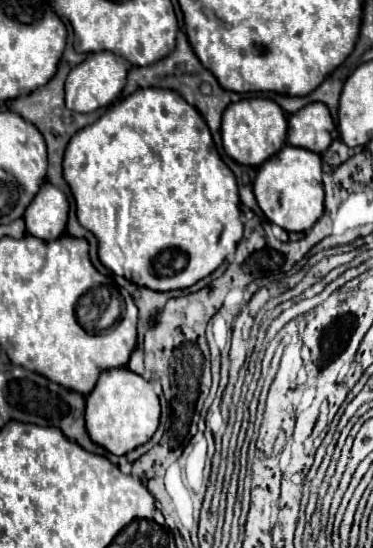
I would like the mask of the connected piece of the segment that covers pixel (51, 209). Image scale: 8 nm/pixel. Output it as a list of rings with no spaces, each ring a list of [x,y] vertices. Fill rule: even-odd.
[[[44,182],[38,196],[30,202],[30,208],[26,208],[24,222],[26,232],[52,242],[58,236],[62,236],[68,220],[68,200],[62,190],[52,186],[50,182]]]

